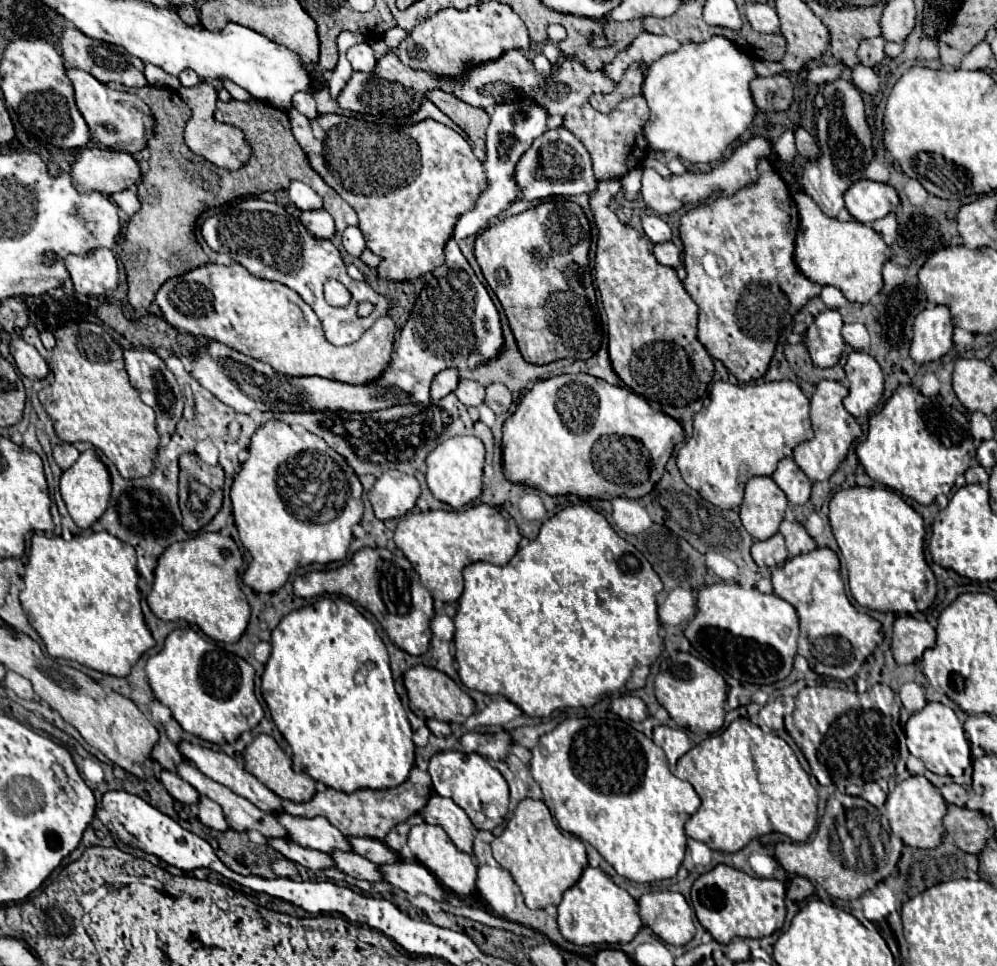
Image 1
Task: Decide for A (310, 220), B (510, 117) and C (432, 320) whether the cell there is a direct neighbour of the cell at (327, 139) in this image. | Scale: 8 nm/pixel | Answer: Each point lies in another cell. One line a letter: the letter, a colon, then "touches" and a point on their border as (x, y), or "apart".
A: apart
B: touches (476, 201)
C: touches (443, 256)

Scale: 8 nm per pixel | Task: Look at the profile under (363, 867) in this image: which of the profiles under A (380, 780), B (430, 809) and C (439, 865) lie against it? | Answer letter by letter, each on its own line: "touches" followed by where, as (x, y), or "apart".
A: apart
B: apart
C: apart

